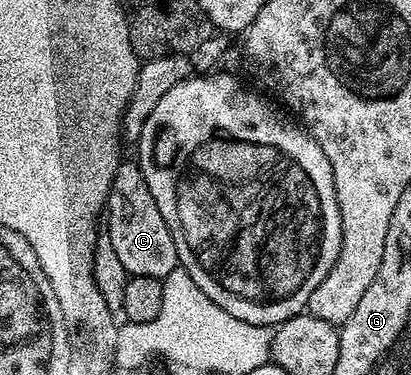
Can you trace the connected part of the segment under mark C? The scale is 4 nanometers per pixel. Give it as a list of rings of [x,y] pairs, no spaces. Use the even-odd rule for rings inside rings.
[[[119,161],[112,188],[106,197],[104,222],[105,218],[113,261],[115,258],[127,270],[127,275],[163,279],[168,276],[168,272],[179,269],[176,244],[168,224],[164,224],[164,216],[160,216],[160,208],[156,208],[156,200],[152,200],[152,192],[148,192],[148,183],[144,181],[137,161]]]

